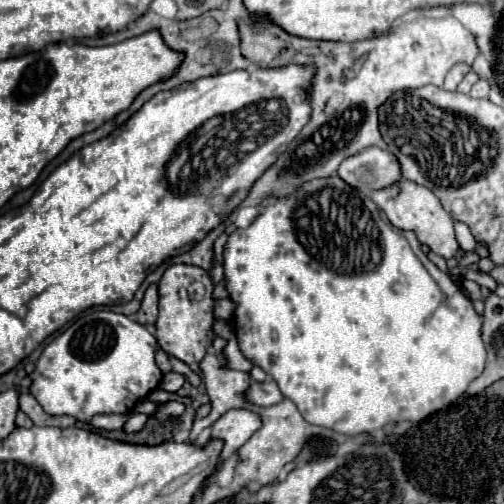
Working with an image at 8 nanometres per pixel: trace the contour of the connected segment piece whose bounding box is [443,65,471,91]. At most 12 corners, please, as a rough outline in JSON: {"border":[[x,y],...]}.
{"border":[[455,65],[445,77],[445,89],[455,91],[465,73],[467,65]]}

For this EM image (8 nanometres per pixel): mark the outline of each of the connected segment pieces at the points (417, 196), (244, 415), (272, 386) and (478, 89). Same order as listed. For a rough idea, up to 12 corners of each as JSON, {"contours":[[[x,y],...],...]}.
{"contours":[[[401,179],[371,199],[443,259],[459,251],[431,189]],[[231,409],[213,425],[225,441],[221,459],[237,453],[259,427],[261,415]],[[275,381],[251,383],[247,397],[259,407],[283,401]],[[479,79],[473,89],[471,97],[487,99],[489,97],[489,83]]]}

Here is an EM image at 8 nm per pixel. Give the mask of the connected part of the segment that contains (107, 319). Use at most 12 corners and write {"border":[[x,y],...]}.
{"border":[[87,309],[43,349],[29,391],[89,423],[161,383],[157,341]]}

